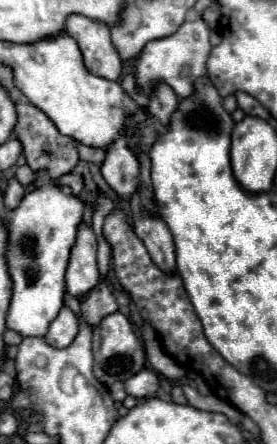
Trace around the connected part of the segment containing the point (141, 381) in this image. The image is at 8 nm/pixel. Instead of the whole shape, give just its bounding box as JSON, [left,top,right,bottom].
[125,370,159,398]

